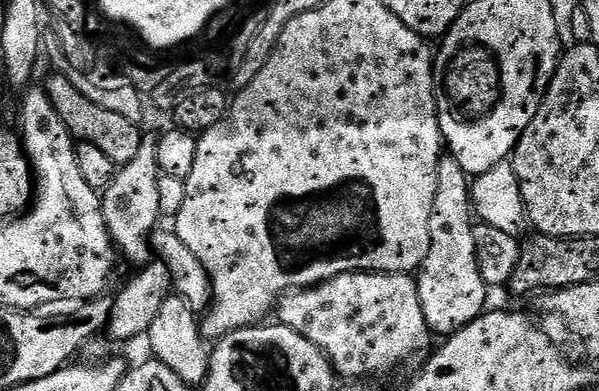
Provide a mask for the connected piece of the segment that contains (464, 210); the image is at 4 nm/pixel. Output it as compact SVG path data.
M444 156L438 165L436 200L432 200L430 221L430 243L428 256L417 271L420 308L424 308L424 320L431 335L449 336L460 332L472 320L476 320L487 309L488 287L476 260L476 225L470 200L471 175L460 168L460 164Z

